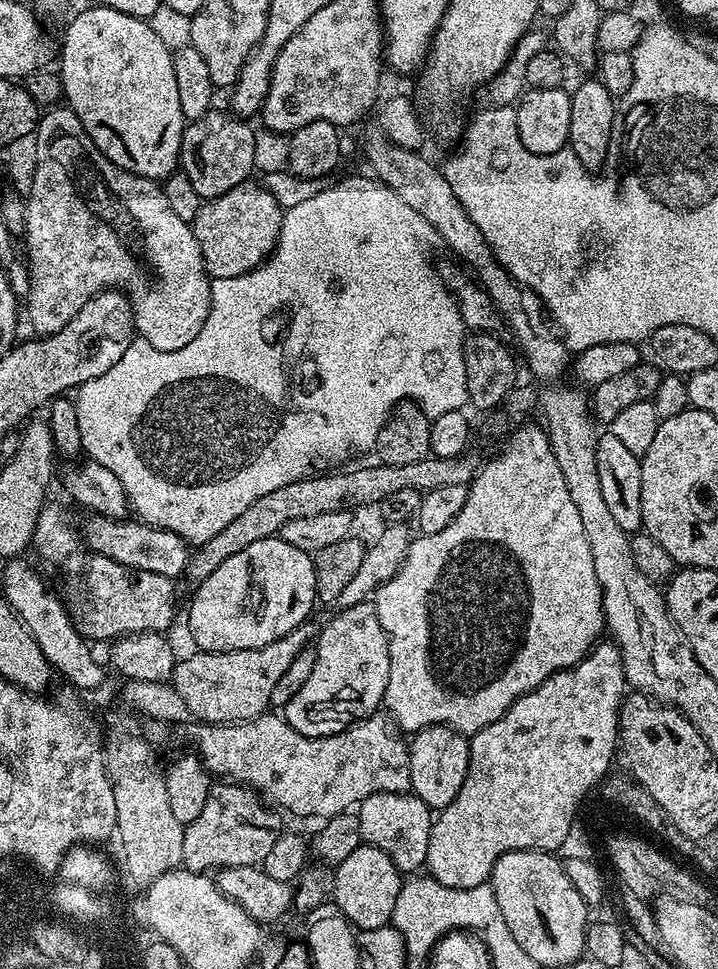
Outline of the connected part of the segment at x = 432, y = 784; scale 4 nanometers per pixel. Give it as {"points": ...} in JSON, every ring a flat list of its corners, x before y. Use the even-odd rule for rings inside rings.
{"points":[[448,724,426,726,414,733,407,741,412,795,422,798,422,802,426,802,433,810,450,806,450,802,458,798,462,782,466,782,466,770,470,762,469,743,465,733,454,730]]}

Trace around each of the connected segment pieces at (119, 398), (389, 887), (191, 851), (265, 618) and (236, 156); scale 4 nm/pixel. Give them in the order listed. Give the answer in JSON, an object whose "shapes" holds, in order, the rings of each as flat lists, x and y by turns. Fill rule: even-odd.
{"shapes":[[[371,174,348,176,345,180,338,181,337,184,329,183,318,194,314,194,314,198,306,198,306,202,298,202,298,206,285,211,276,248,265,263,259,264,257,268,250,270,246,274,238,274,238,278,212,280,210,314,206,318,202,330,198,330,198,338,194,338,194,342,182,346,182,350,163,352,162,350,154,350,154,346,150,346,150,342,139,338,133,339,132,345,126,350,126,354,122,354,122,358,118,358,118,362,114,362,114,366,110,366,110,370,106,370,106,374,98,374,98,378,80,385,78,389,80,397,75,397,74,403,78,410,78,426,82,430,82,449,86,453,87,459,96,460,102,466,106,466,106,470,110,470,110,474,114,474,114,478,118,478,118,482,122,482,124,488,128,485,128,476,144,476,144,484,152,484,152,492,184,492,184,500,192,500,192,492,200,492,200,500,208,500,208,436,232,436,232,517,238,518,238,514,245,513,264,494,311,477,317,470,332,470,337,466,347,465,344,463,351,456,356,456,359,452,366,451,367,448,369,450,375,449,376,439,379,438,380,431,387,424,392,409,401,402,414,402,430,418,441,416,447,412,461,411,469,403,466,362,458,363,458,354,462,351,462,335,460,336,462,325,460,316,444,316,444,300,450,293,440,280,437,265,435,263,432,265,432,260,428,257,428,251,431,250,432,243,437,243,437,240,436,231,432,229,430,222,426,222,426,218,422,218,422,214,418,214,418,210,410,210,410,206,406,206,406,202,402,202,402,198,398,198,398,194,394,194,394,190,390,190,382,181,377,180],[190,412,208,412,208,436,200,436,200,428,192,428]],[[361,843,341,864,335,865,336,877,330,880,330,896,336,899,339,915,357,929,387,925,394,914,394,902,398,902,402,874,390,862,382,850]],[[213,783,206,806,202,806,202,814,198,814,194,822,184,825,183,867,190,872,208,874,230,866,263,865,266,853,274,847,274,838,278,838,282,831,279,815,279,811,273,810,243,784]],[[279,535,253,542,234,558,226,558,218,570,210,574,195,589,196,597,188,608,188,632,195,647,202,652,229,652,230,650,250,650,266,646,294,630,309,619,312,607,317,607,316,579,314,578,313,557,307,552,290,546]],[[213,110,184,125,178,168,186,174,186,178,190,178,201,201,212,200,215,196,226,194,226,190,234,190,234,186,245,183,251,177,248,175,253,175,256,166,254,128,248,125,251,123,225,112]]]}

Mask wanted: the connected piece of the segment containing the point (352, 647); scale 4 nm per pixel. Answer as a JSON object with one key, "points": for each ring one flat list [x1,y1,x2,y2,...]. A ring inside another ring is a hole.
{"points":[[375,603,355,604,340,608,337,613,321,632,319,629,310,678,306,678,302,690,282,709,284,720,298,734,338,734,367,716,377,715,384,703,386,682,390,678,390,650,388,635,382,630,382,622,378,622]]}

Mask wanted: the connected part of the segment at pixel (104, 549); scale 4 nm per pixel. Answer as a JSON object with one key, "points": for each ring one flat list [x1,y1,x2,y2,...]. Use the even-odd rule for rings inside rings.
{"points":[[95,514,87,518,84,526,82,524,80,528,81,539,95,555,108,557,111,561,130,569,146,570,172,579,179,577,188,564,189,545,172,531,156,528,140,520,112,520]]}

